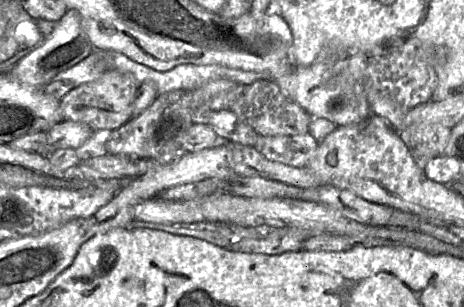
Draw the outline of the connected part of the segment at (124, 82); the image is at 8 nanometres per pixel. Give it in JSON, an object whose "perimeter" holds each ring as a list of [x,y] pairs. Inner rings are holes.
{"perimeter":[[[118,69],[106,70],[91,82],[74,88],[61,99],[64,121],[85,123],[96,133],[113,132],[133,117],[134,99],[140,85],[132,76]]]}

